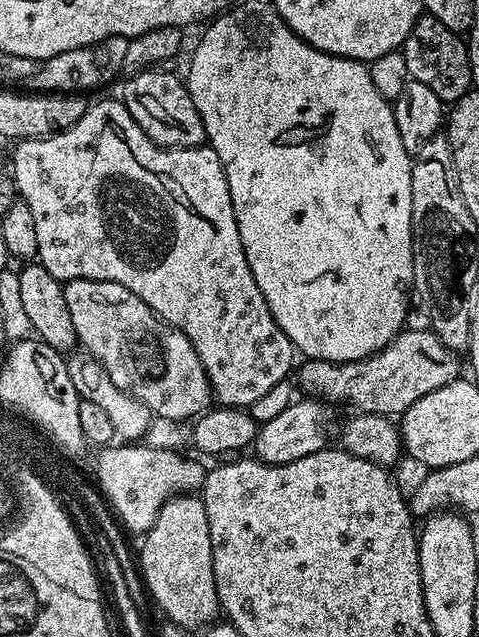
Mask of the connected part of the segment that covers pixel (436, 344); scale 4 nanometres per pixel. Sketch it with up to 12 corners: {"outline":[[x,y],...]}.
{"outline":[[402,329],[355,362],[299,361],[323,404],[401,416],[460,376],[433,330]]}

